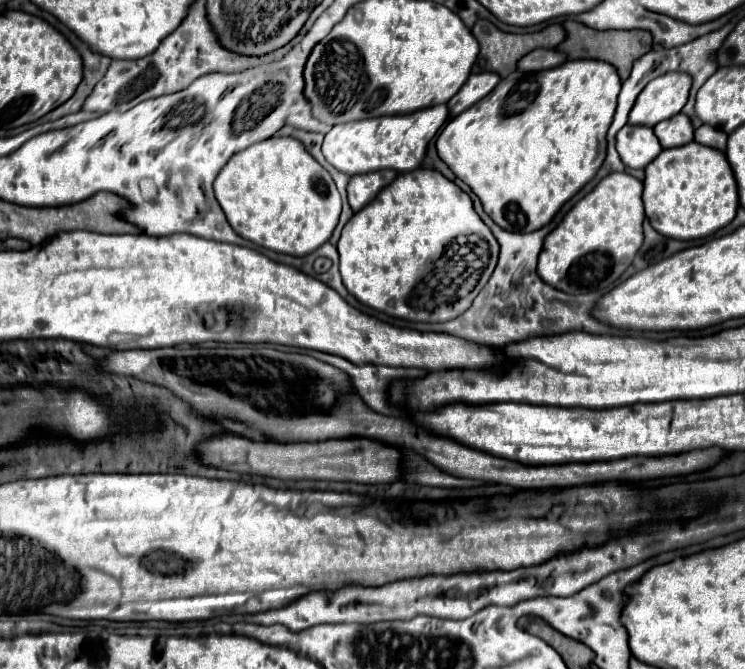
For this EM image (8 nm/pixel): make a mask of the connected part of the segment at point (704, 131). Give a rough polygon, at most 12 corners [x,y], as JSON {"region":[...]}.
{"region":[[702,125],[694,131],[694,141],[726,149],[728,135],[716,127]]}

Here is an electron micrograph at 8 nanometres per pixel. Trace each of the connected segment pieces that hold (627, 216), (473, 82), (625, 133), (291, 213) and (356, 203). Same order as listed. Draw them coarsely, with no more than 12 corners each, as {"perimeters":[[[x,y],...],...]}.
{"perimeters":[[[610,173],[544,239],[538,275],[612,287],[644,241],[642,181]],[[496,73],[470,75],[448,101],[452,117],[484,99],[500,83]],[[626,125],[616,135],[620,159],[644,169],[660,151],[652,127]],[[294,137],[236,153],[214,193],[240,237],[296,257],[342,211]],[[396,171],[354,175],[348,201],[360,211],[394,177]]]}

